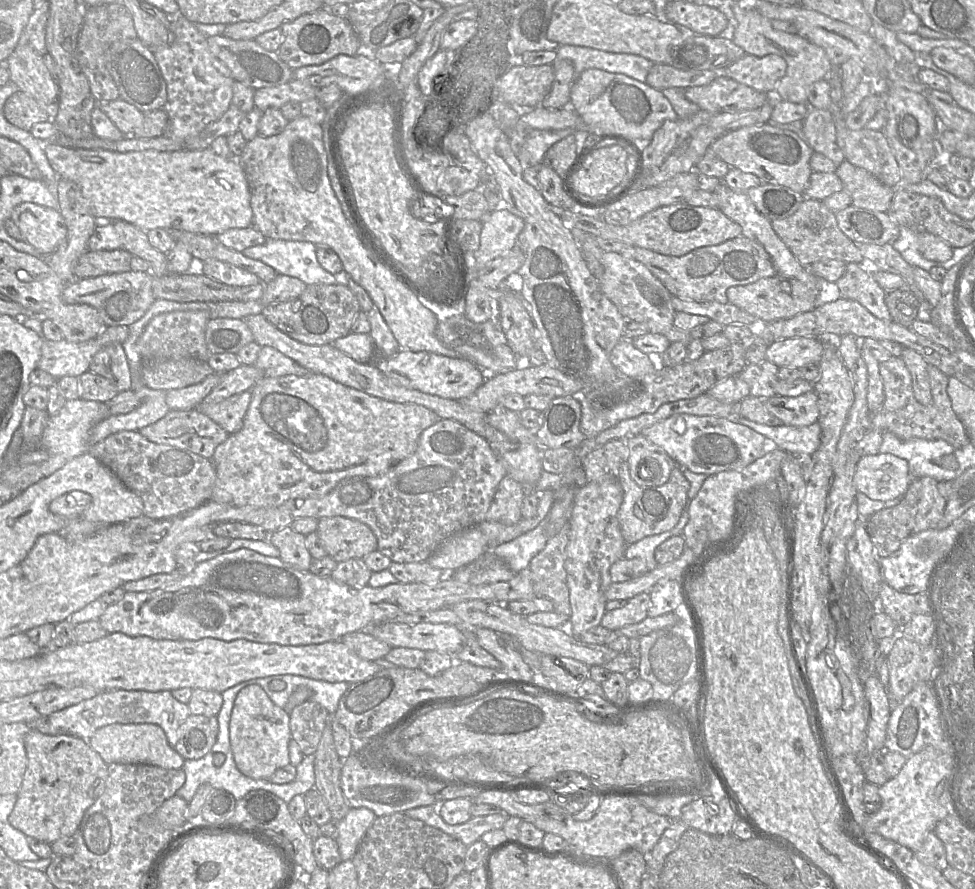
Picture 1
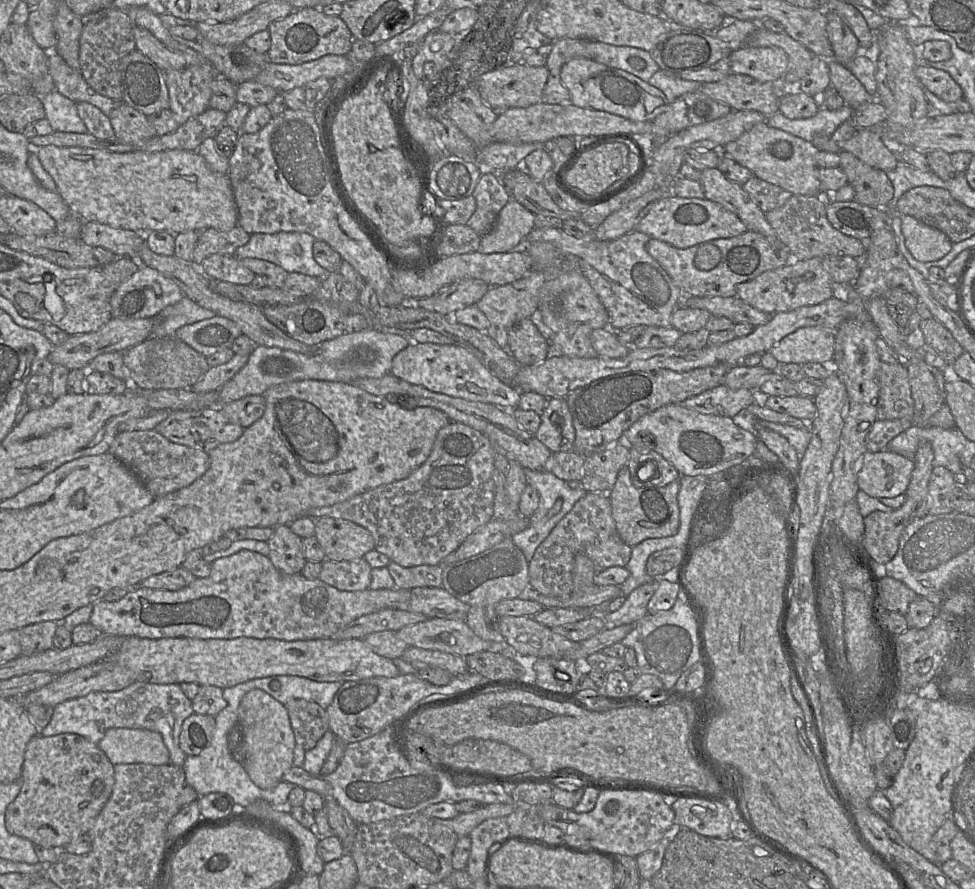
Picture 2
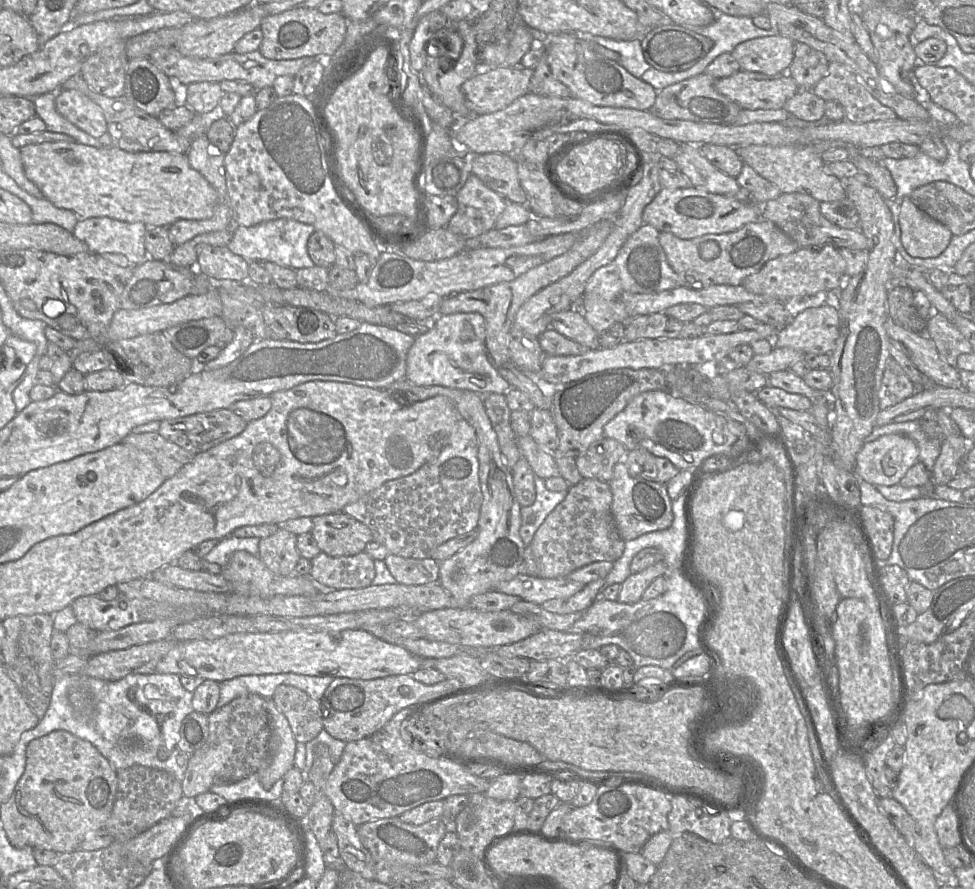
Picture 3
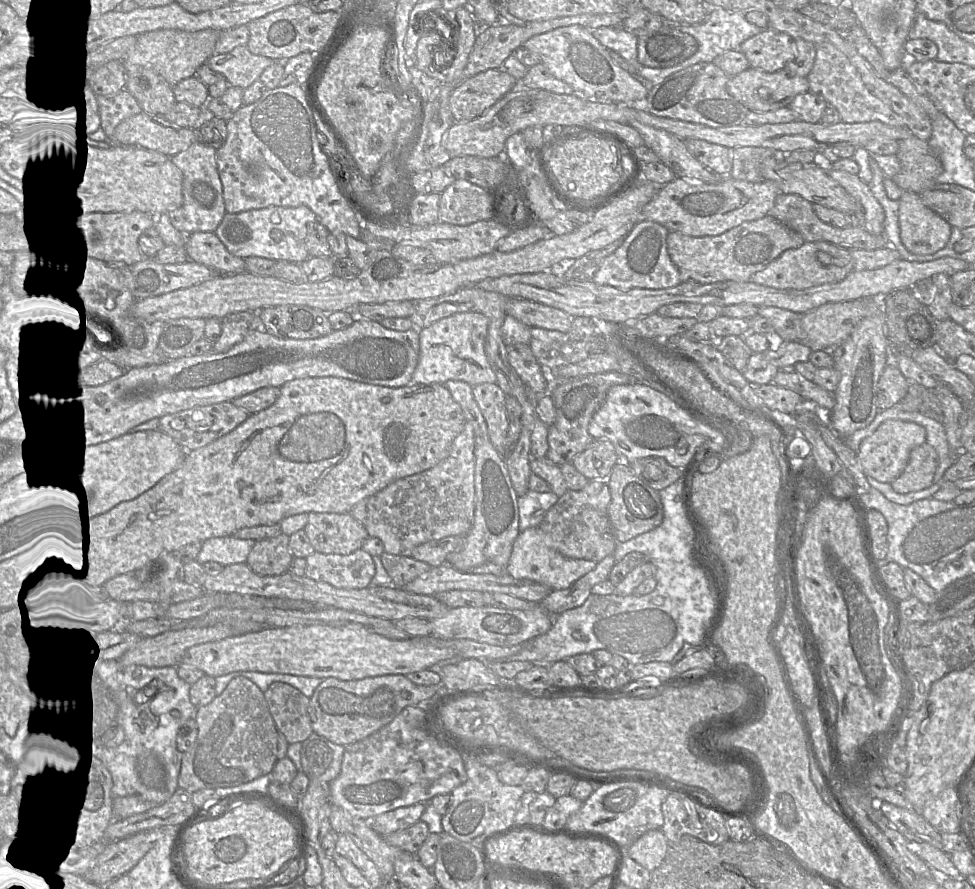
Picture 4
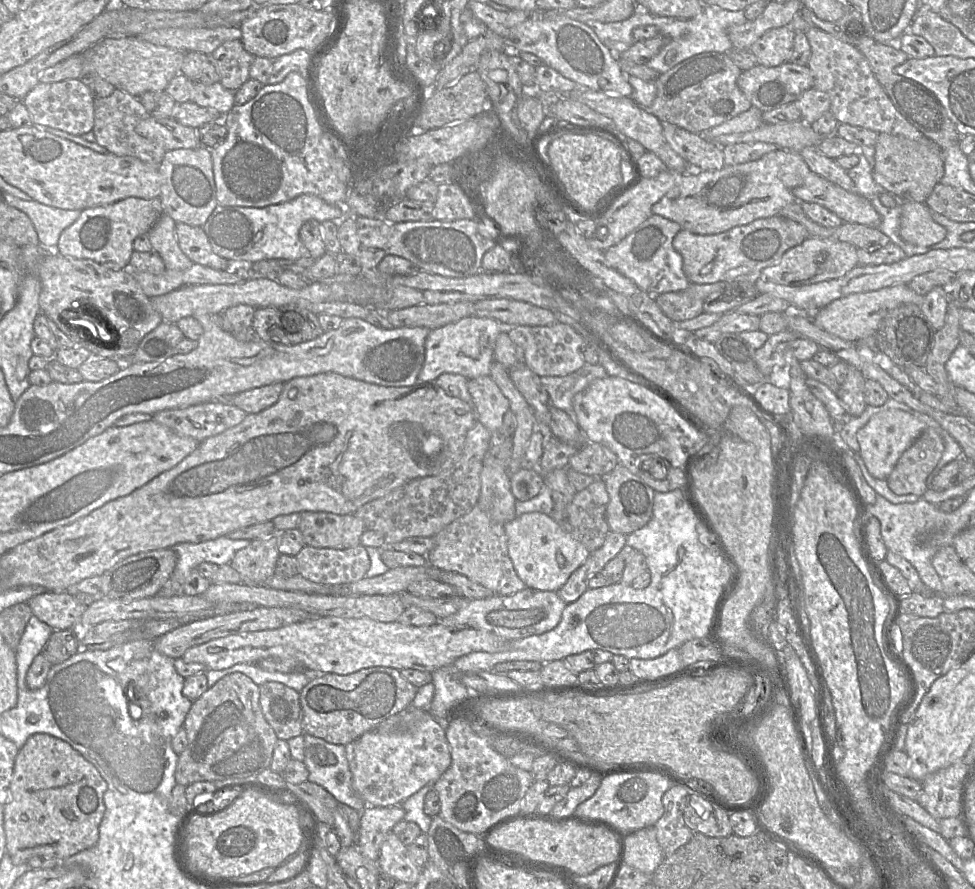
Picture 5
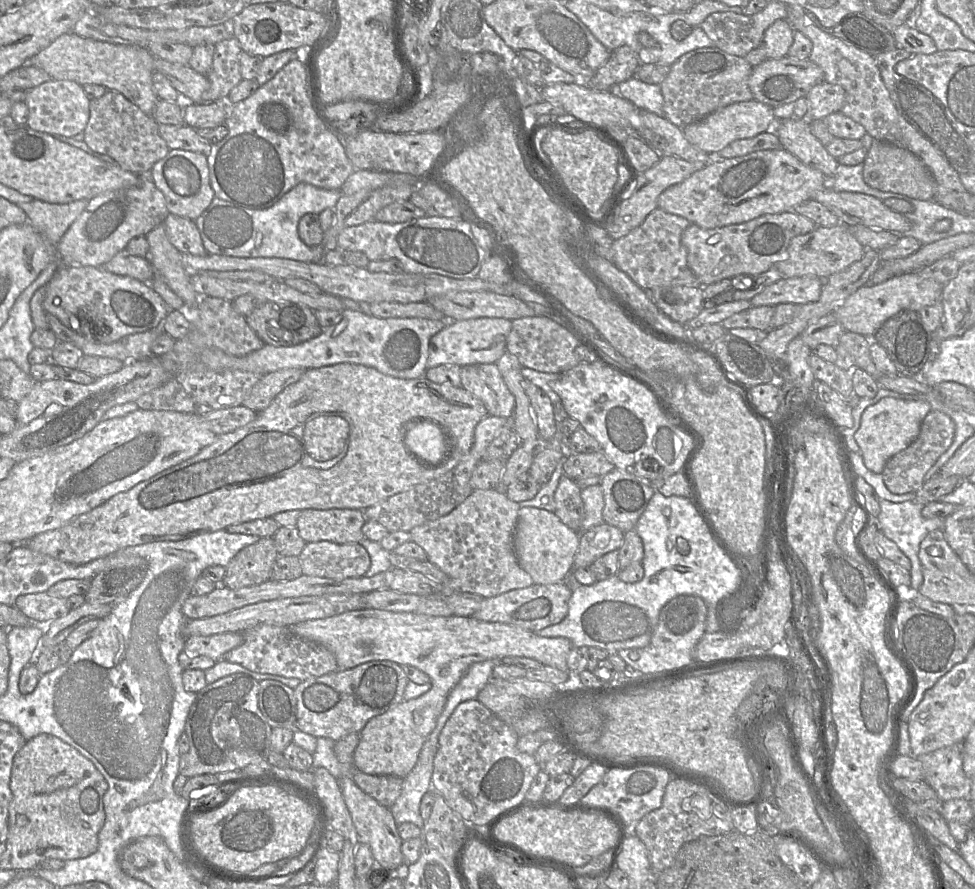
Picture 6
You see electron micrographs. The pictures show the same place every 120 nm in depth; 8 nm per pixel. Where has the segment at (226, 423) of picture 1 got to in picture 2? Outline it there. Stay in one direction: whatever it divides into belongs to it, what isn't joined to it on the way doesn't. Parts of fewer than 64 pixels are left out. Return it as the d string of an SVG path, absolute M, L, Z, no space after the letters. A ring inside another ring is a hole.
M249 395L218 408L230 422L246 429L262 417L266 402L262 395Z

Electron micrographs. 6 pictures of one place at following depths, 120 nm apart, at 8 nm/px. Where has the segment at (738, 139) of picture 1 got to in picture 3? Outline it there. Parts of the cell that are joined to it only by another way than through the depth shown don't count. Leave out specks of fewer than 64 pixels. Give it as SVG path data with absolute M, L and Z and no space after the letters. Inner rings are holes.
M748 145L735 148L744 164L776 185L782 193L802 193L819 202L833 202L847 198L842 182L830 174L826 164L810 146Z

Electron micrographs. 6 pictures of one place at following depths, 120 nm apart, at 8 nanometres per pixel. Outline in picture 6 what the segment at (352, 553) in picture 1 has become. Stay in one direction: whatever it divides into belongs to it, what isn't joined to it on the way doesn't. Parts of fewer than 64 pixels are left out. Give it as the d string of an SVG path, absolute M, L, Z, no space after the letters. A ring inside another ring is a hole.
M305 509L300 512L296 528L306 543L360 543L365 521L363 510L359 509Z

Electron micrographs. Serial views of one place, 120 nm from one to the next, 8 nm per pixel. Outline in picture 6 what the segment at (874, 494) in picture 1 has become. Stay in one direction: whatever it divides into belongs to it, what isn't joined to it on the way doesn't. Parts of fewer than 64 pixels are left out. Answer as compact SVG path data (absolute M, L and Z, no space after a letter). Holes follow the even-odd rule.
M893 397L882 398L867 407L854 436L866 468L873 473L882 474L887 461L917 438L921 423L931 410L931 405L926 400L903 400Z

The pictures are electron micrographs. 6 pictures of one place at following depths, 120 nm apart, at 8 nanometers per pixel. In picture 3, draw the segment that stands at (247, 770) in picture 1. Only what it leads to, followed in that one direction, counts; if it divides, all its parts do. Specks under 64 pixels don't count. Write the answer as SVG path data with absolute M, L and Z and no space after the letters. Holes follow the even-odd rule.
M272 699L265 700L271 728L269 754L267 764L256 773L262 787L269 790L294 766L296 741L287 718L277 709Z

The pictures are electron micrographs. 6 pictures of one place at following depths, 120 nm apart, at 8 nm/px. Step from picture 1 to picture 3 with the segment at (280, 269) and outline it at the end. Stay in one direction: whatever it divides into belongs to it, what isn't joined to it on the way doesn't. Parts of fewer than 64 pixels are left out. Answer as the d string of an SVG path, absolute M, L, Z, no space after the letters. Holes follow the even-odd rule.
M278 218L255 226L233 225L233 237L228 249L247 261L269 261L294 270L315 266L309 256L307 242L314 232L314 226L289 218Z

